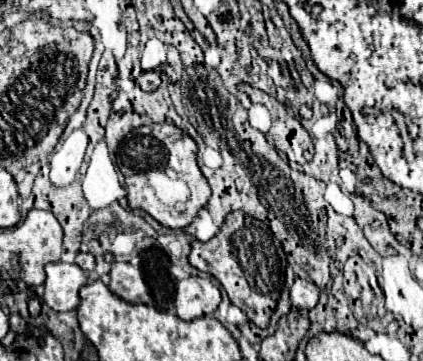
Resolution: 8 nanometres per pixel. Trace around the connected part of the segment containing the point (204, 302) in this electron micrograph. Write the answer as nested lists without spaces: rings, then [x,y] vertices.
[[[189,276],[176,284],[174,305],[181,320],[211,316],[221,302],[219,288],[199,276]]]

